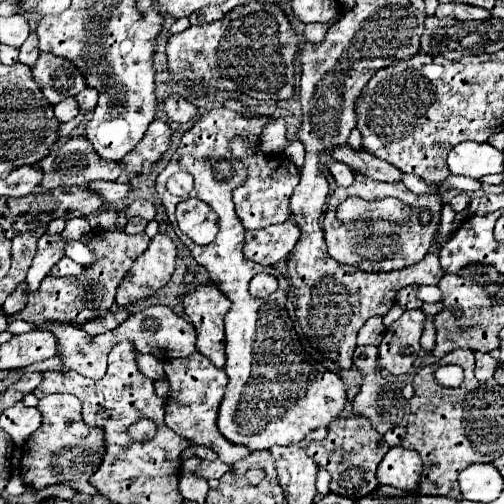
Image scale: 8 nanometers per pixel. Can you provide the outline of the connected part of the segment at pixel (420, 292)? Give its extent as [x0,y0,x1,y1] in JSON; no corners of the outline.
[416,286,442,302]

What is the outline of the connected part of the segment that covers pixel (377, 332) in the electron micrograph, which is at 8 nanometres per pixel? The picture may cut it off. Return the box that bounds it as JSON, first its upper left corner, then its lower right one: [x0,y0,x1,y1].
[358,316,386,346]

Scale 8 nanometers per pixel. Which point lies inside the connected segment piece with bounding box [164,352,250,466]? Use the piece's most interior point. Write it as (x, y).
(196, 386)

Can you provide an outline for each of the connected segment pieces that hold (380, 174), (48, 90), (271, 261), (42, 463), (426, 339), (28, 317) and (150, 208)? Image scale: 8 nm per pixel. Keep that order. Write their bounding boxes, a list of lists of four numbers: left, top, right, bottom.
[[330,144,402,182],[32,52,86,106],[244,220,300,266],[20,394,104,494],[422,314,434,352],[14,232,150,328],[122,200,156,220]]

